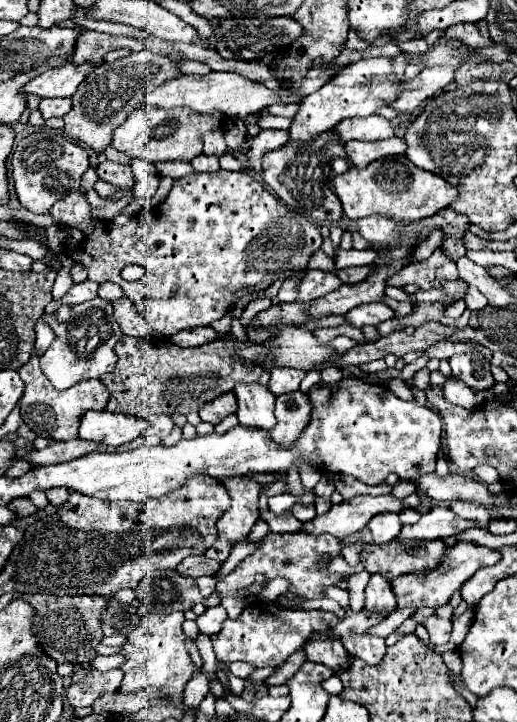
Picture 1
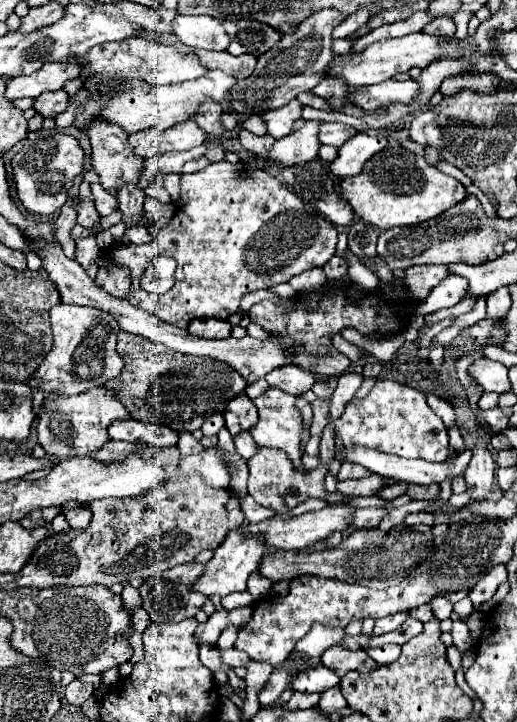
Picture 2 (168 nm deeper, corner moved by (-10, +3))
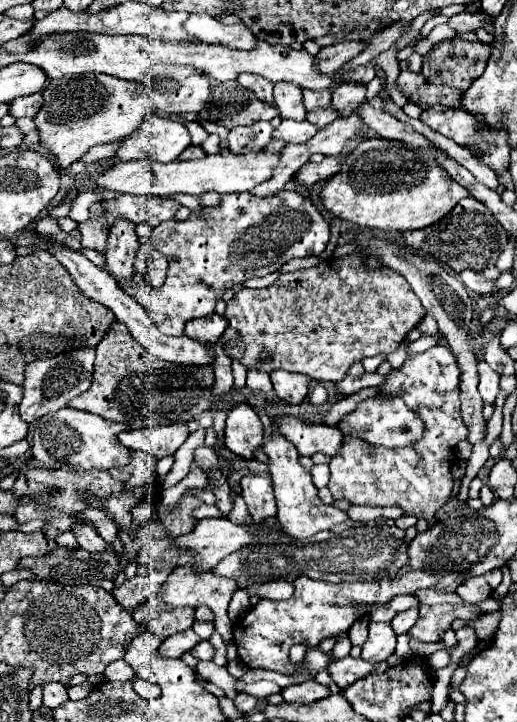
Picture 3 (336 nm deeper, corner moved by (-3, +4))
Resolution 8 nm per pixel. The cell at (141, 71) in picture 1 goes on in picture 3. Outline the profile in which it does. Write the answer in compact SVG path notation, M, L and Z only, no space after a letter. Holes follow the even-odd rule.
M92 221L82 223L78 229L80 229L80 233L82 233L82 245L92 247L92 249L98 249L98 251L104 251L104 249L106 249L108 229L102 231L100 225L92 225Z

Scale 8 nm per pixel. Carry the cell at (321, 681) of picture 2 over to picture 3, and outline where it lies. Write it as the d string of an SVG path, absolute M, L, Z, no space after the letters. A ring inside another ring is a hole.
M258 681L258 683L250 683L250 685L244 685L244 683L236 683L236 693L250 693L250 695L256 695L258 699L266 699L268 695L272 693L280 693L280 687L276 683L270 683L270 681Z

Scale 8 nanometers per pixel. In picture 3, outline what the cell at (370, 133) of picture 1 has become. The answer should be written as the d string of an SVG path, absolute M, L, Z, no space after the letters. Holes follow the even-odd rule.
M284 119L274 131L272 131L272 139L280 139L284 143L306 143L308 139L312 139L318 133L318 127L302 121L296 123L292 119Z

